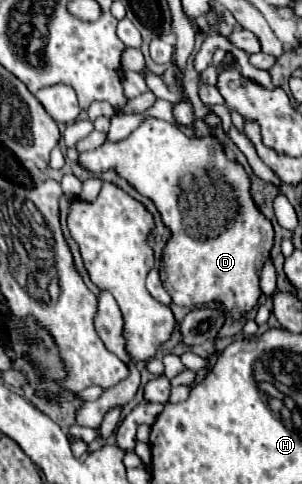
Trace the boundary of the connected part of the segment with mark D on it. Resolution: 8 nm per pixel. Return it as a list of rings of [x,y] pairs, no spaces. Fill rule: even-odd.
[[[147,117],[129,137],[81,153],[77,163],[93,175],[113,169],[155,203],[171,231],[159,275],[175,305],[199,307],[219,301],[237,317],[255,307],[261,295],[259,273],[273,247],[273,225],[253,203],[245,167],[227,157],[219,139],[189,137],[173,123]]]

